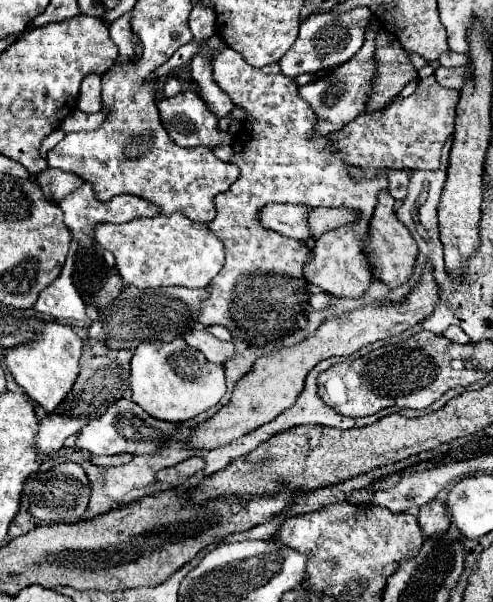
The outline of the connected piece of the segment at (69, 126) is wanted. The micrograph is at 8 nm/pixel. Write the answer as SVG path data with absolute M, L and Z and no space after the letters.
M75 109L75 111L61 123L61 129L63 129L65 133L71 133L71 131L93 131L93 129L97 129L105 119L107 119L107 111L83 113L83 111Z

